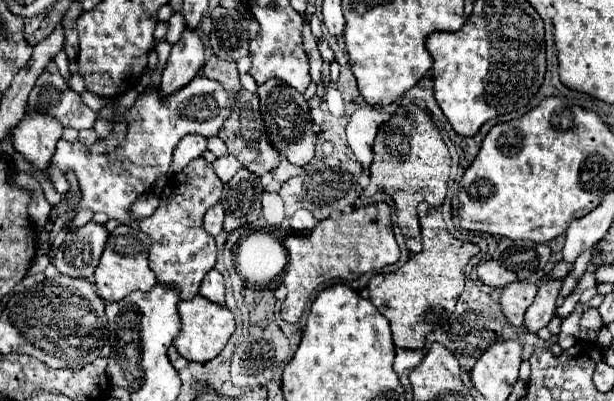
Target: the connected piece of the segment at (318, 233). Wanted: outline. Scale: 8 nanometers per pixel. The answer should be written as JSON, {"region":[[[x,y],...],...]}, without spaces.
{"region":[[[375,203],[369,207],[355,209],[349,215],[339,215],[335,219],[323,219],[313,231],[303,235],[289,235],[285,239],[289,251],[287,269],[283,271],[283,285],[287,287],[287,297],[283,301],[281,319],[287,323],[297,323],[311,297],[311,293],[331,279],[353,281],[367,271],[379,271],[387,265],[399,261],[399,245],[393,235],[391,207],[387,203]]]}

